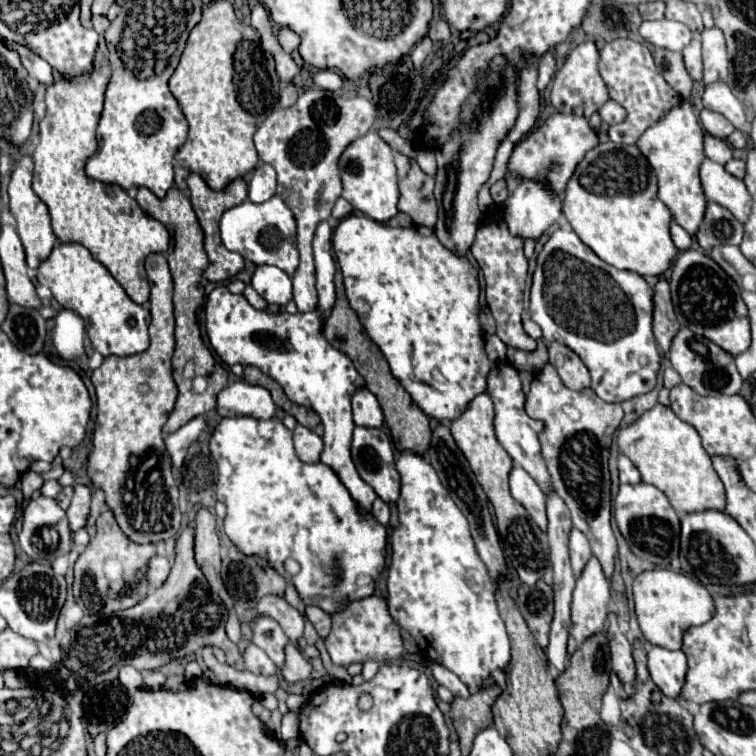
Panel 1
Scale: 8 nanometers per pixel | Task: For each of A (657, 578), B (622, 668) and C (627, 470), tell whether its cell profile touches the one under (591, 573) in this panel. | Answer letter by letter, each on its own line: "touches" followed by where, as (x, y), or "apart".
A: apart
B: touches (605, 620)
C: apart

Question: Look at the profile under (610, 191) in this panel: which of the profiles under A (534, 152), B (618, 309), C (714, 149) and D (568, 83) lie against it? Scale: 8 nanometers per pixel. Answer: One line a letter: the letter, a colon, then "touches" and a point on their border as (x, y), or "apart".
A: touches (575, 168)
B: touches (603, 259)
C: apart
D: apart

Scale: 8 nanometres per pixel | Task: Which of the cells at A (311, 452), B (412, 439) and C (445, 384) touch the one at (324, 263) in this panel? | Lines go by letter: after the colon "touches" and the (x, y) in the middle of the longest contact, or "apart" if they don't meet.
A: touches (321, 450)
B: touches (343, 353)
C: touches (332, 248)

